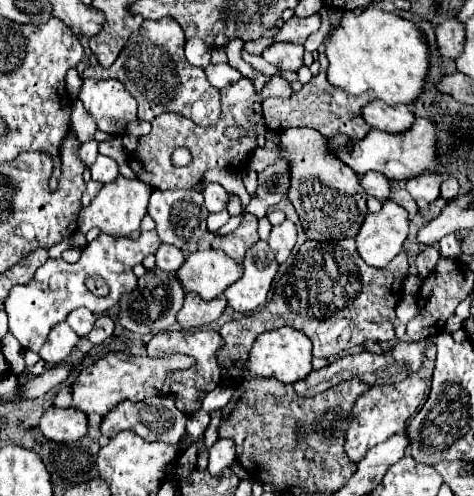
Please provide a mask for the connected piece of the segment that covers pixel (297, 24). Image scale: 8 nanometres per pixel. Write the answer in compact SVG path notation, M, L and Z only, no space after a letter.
M311 15L311 17L305 17L305 19L299 19L299 17L291 17L289 21L283 23L283 27L279 29L277 35L273 35L273 43L279 43L279 41L287 41L287 43L295 43L295 45L303 45L305 39L315 33L317 29L321 27L321 19L319 15Z

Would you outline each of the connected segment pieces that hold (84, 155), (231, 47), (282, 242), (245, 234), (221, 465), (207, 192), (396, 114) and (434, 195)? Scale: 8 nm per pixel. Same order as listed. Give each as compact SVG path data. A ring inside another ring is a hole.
M91 139L87 143L81 143L81 151L79 153L81 153L81 159L85 161L85 165L89 167L91 161L95 161L95 157L97 157L97 141Z
M231 39L225 45L225 51L227 51L231 67L235 67L237 71L241 71L243 77L251 77L253 75L253 67L247 65L247 63L243 63L243 59L241 59L241 51L243 51L243 41L241 39Z
M285 219L281 225L275 225L271 229L271 235L269 237L271 239L267 239L267 243L273 249L277 263L283 263L291 255L291 249L293 249L293 245L297 241L295 225L289 219Z
M245 215L241 225L235 231L231 231L227 235L215 235L211 247L225 251L235 261L243 261L247 247L251 247L257 239L259 239L259 235L257 235L257 217Z
M217 439L209 449L209 473L221 477L221 471L235 461L235 443L231 439Z
M201 181L203 183L203 199L205 199L205 207L209 213L219 213L227 207L227 199L229 199L229 193L217 185L217 183L209 183L209 181Z
M373 99L365 107L361 107L361 117L367 121L369 127L387 133L401 133L403 129L409 129L415 121L415 115L407 105L387 105L379 99Z
M423 173L413 179L407 179L407 191L413 199L425 199L427 203L431 203L440 196L442 181L439 173Z

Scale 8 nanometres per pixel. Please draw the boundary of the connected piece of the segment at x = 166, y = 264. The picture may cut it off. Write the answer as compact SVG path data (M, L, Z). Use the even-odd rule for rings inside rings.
M159 245L159 249L155 251L155 257L157 257L157 267L161 271L177 271L185 261L183 253L173 245Z

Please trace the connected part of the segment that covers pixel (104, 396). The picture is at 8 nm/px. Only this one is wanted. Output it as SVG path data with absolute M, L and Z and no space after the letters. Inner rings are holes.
M109 351L105 357L89 365L79 373L71 387L73 403L79 407L83 413L99 413L105 415L109 413L119 401L143 401L153 395L161 395L161 387L165 383L167 373L179 371L179 369L189 369L195 365L195 359L189 355L181 353L171 353L167 357L147 357L147 355L125 355L119 351Z

